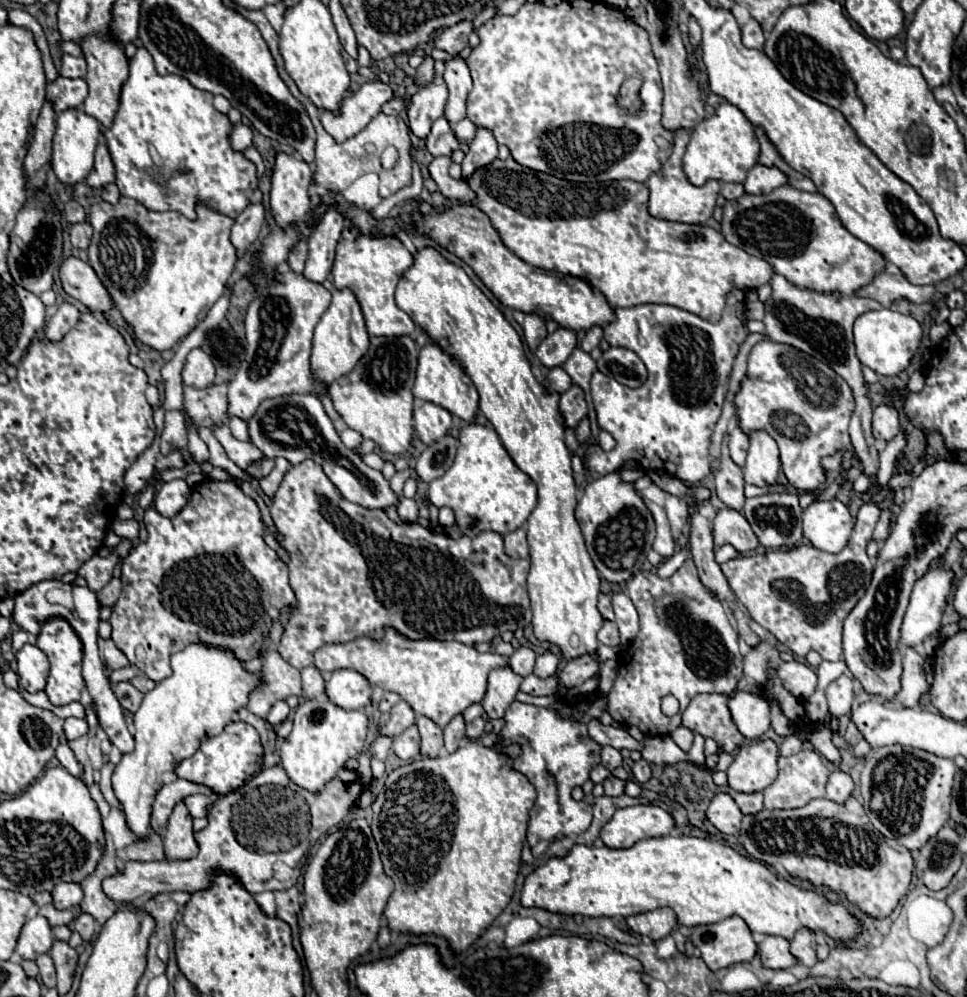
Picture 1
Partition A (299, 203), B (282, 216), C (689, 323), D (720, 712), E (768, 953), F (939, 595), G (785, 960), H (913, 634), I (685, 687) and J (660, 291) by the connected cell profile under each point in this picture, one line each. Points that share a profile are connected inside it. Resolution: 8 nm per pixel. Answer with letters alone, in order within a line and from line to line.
A B
C
D
E G
F H
I
J

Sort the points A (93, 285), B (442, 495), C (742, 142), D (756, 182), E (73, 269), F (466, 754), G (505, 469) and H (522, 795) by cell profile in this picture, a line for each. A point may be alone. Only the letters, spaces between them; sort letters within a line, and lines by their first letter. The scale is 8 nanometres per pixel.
A E
B G
C
D
F H

